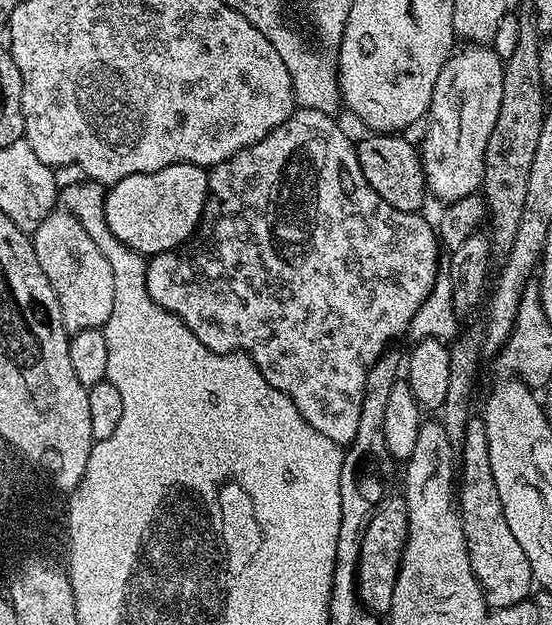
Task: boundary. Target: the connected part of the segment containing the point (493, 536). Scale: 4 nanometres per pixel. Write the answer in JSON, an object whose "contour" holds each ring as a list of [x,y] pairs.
{"contour":[[[471,418],[466,424],[464,446],[460,450],[460,489],[456,503],[462,517],[462,529],[472,562],[472,570],[486,595],[491,609],[519,604],[531,594],[534,584],[532,566],[528,554],[516,542],[504,518],[504,506],[500,506],[500,490],[496,490],[496,478],[492,478],[492,461],[488,458],[488,434],[480,418]]]}

